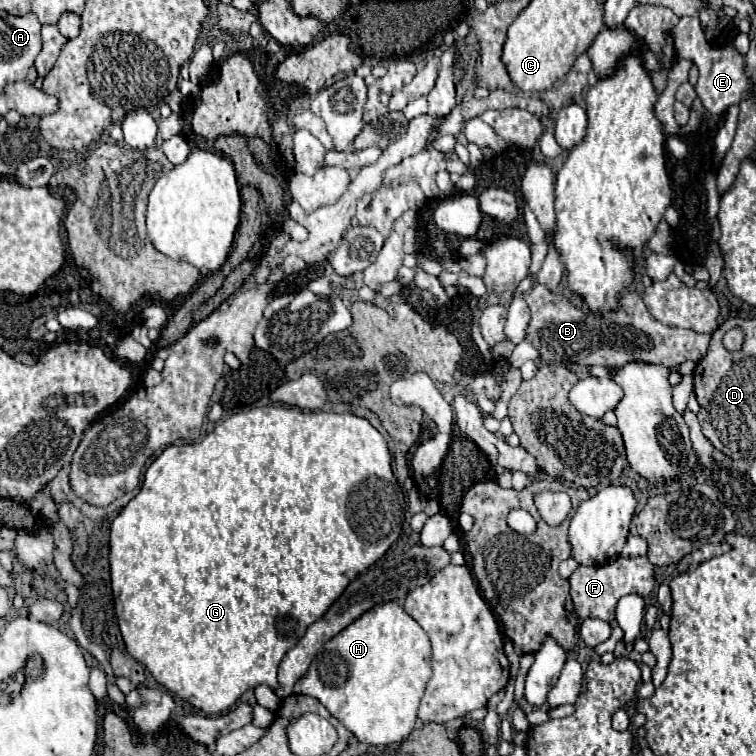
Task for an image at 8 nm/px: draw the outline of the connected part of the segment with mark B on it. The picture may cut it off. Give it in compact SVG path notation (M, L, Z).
M533 285L525 299L531 307L531 325L527 339L539 349L545 363L579 363L579 365L623 365L623 361L655 361L657 365L677 367L683 361L701 361L709 349L711 335L675 329L659 323L643 299L635 291L621 297L623 311L619 313L591 313L573 303L563 301L561 295L547 293L543 285Z

